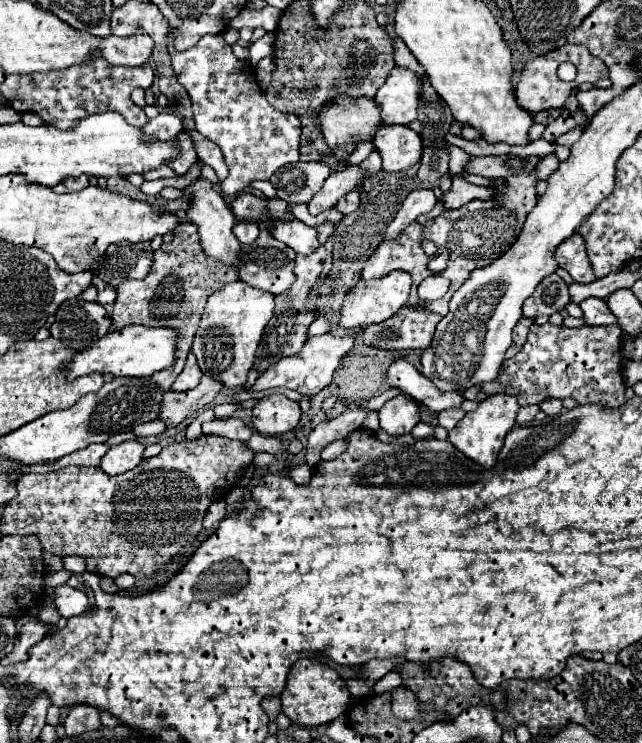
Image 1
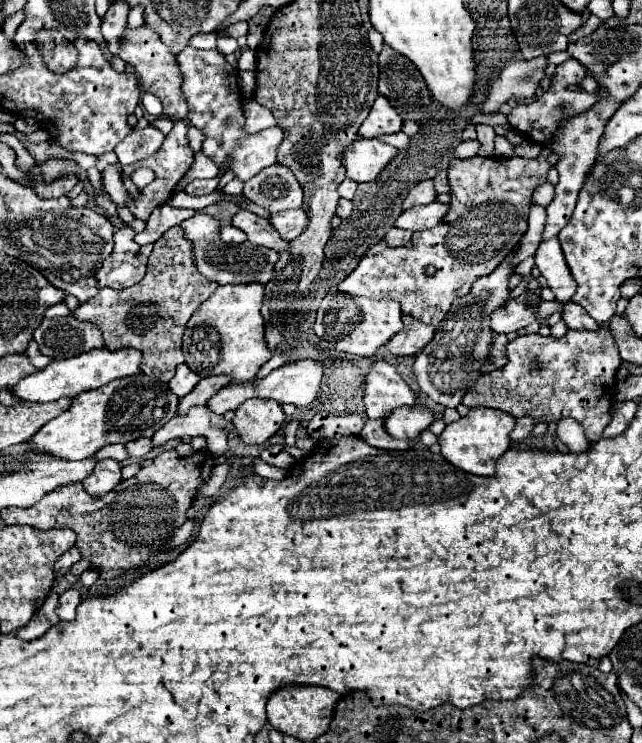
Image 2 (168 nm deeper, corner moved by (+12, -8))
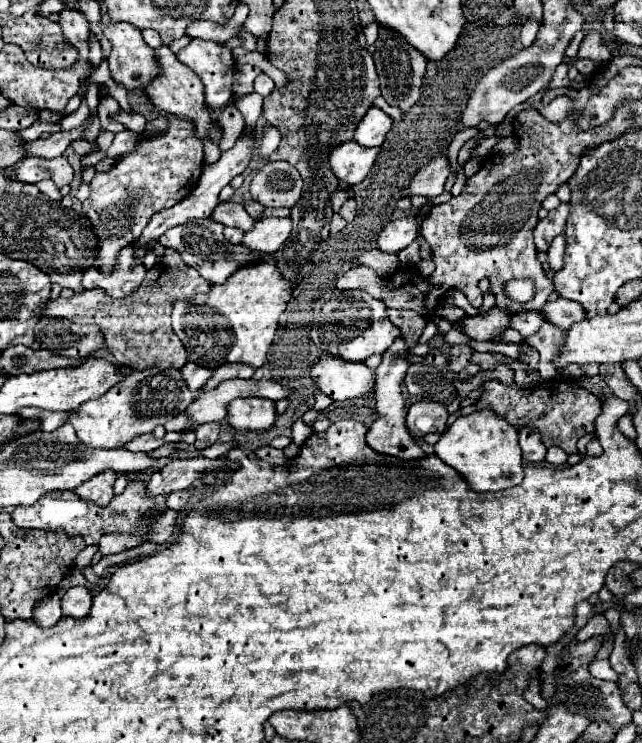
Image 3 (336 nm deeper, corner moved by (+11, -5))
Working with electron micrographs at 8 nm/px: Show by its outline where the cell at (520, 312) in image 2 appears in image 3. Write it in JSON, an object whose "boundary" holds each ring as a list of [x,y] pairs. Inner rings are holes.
{"boundary":[[[497,308],[479,310],[475,316],[463,316],[457,324],[463,326],[465,336],[473,340],[491,340],[493,336],[499,336],[509,326],[509,314],[501,312]]]}

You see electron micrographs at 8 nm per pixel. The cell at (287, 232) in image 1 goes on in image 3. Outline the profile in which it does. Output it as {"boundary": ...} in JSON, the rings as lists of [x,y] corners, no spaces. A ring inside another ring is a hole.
{"boundary":[[[221,202],[215,206],[213,214],[209,216],[213,222],[219,222],[223,226],[233,226],[233,228],[241,228],[251,230],[253,228],[253,218],[249,218],[249,214],[245,212],[245,208],[237,202]]]}

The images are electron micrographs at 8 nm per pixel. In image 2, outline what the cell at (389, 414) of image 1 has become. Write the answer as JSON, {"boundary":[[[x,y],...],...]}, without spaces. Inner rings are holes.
{"boundary":[[[402,405],[384,419],[384,429],[394,439],[410,439],[420,435],[432,421],[434,421],[434,415],[428,407]]]}

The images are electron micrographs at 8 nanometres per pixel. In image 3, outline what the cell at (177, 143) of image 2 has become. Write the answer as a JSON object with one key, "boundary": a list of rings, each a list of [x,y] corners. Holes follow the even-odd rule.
{"boundary":[[[171,116],[167,130],[157,136],[141,136],[137,148],[115,158],[109,172],[97,172],[91,180],[91,196],[83,202],[87,220],[93,226],[99,248],[93,262],[103,274],[113,272],[115,260],[125,246],[141,236],[155,212],[175,206],[193,192],[203,172],[203,142],[193,136],[193,122]]]}

